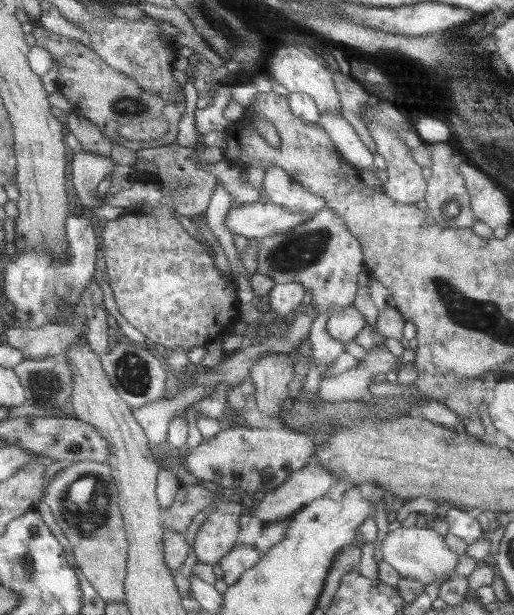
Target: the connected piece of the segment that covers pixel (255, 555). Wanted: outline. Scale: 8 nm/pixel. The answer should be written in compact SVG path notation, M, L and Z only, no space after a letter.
M238 543L220 562L226 583L230 587L237 585L248 570L255 568L263 560L264 555L255 545Z

